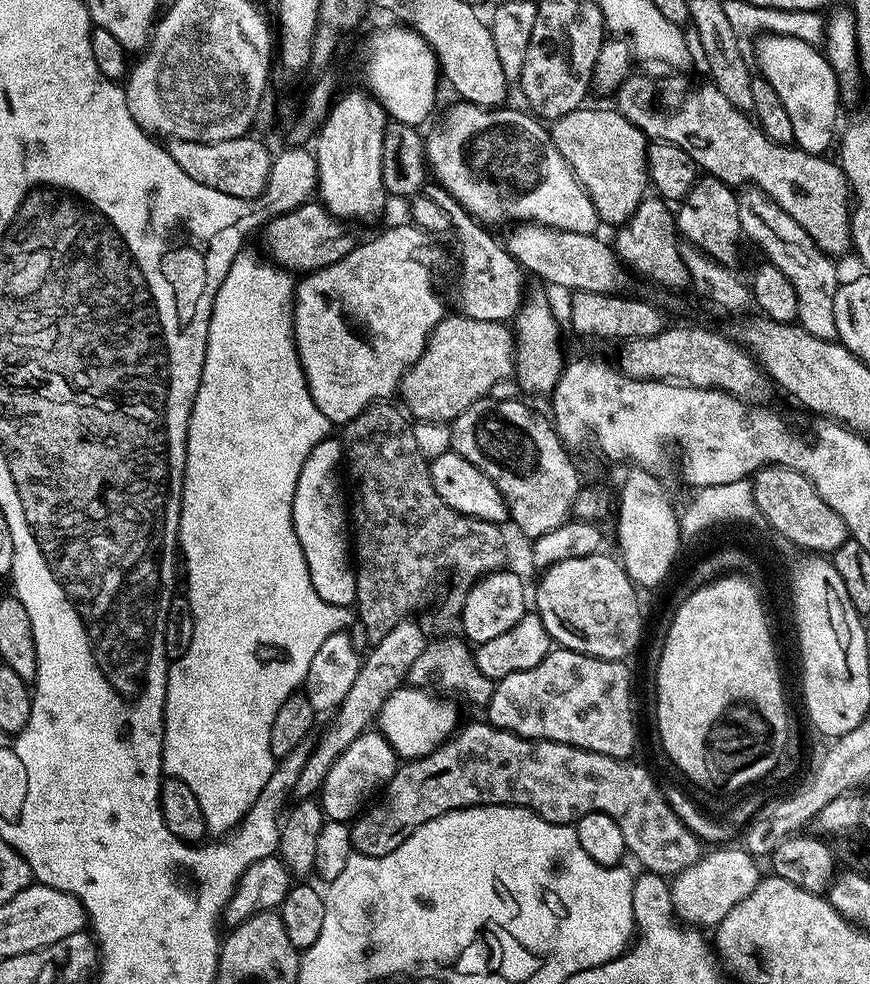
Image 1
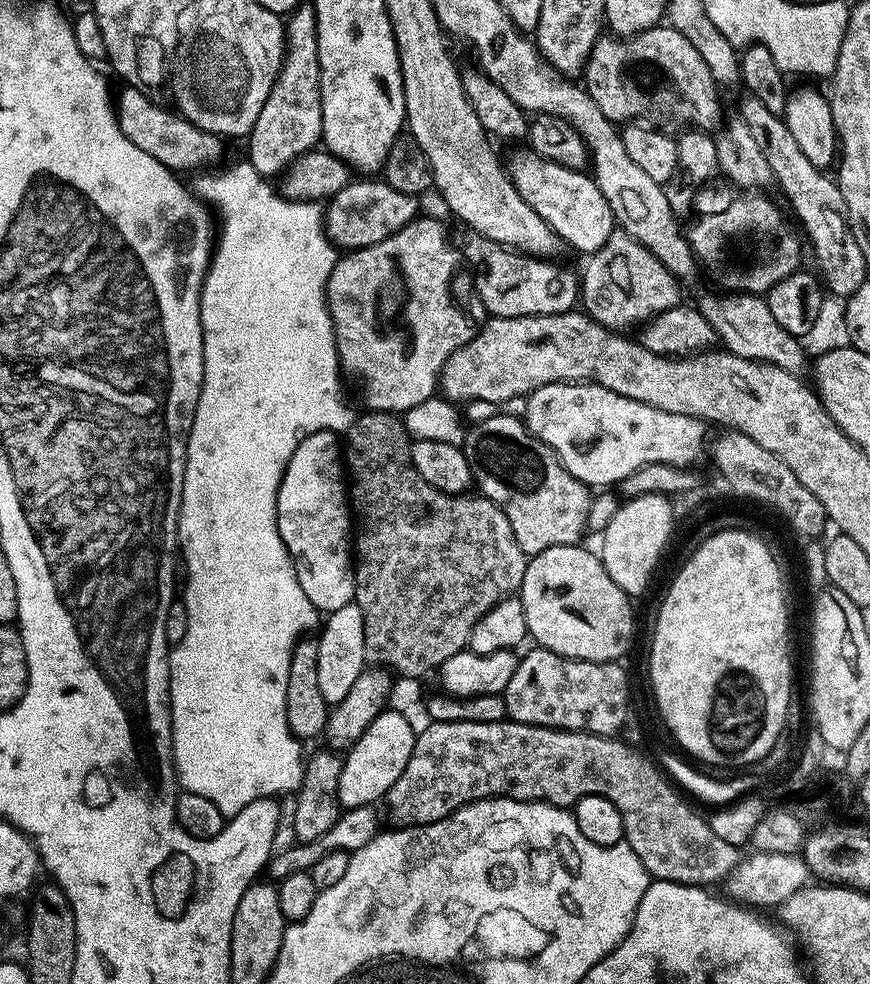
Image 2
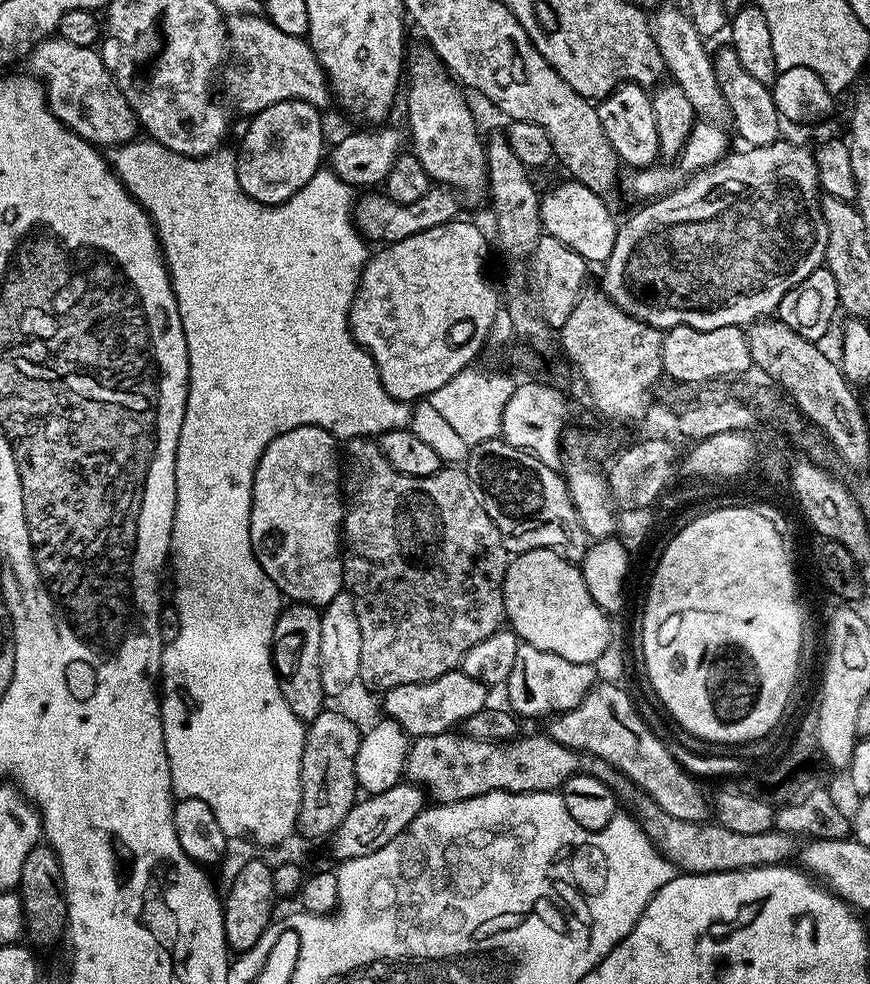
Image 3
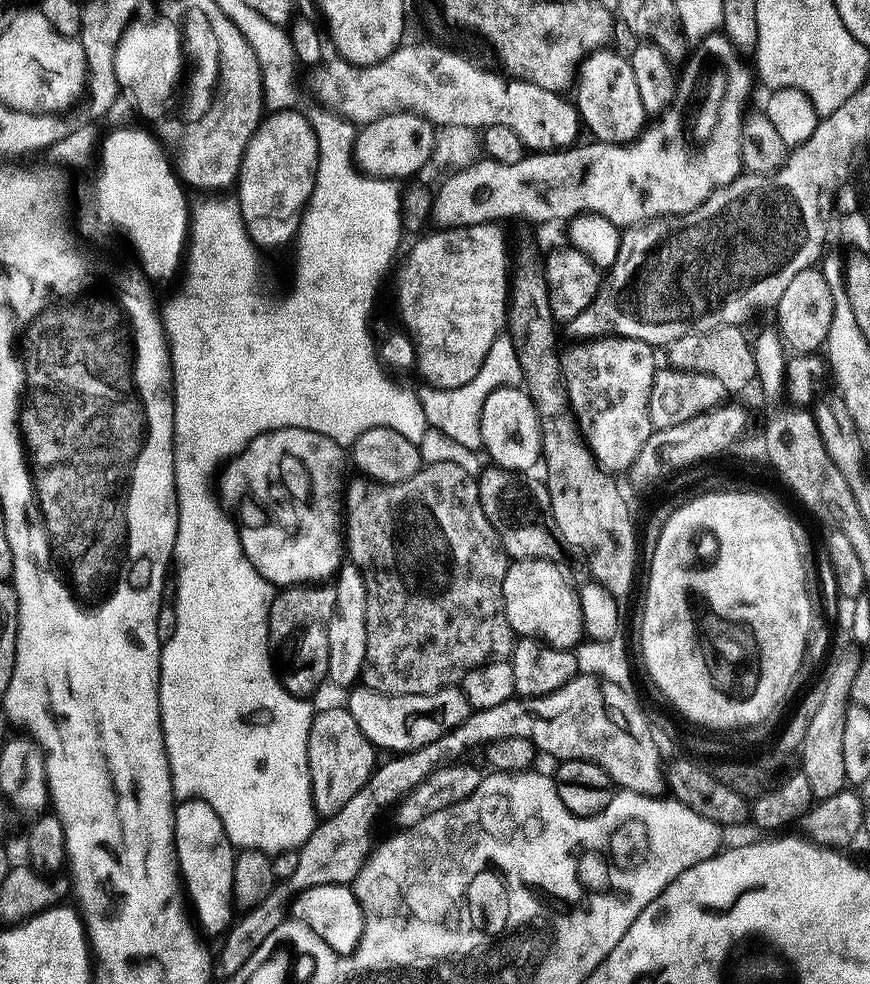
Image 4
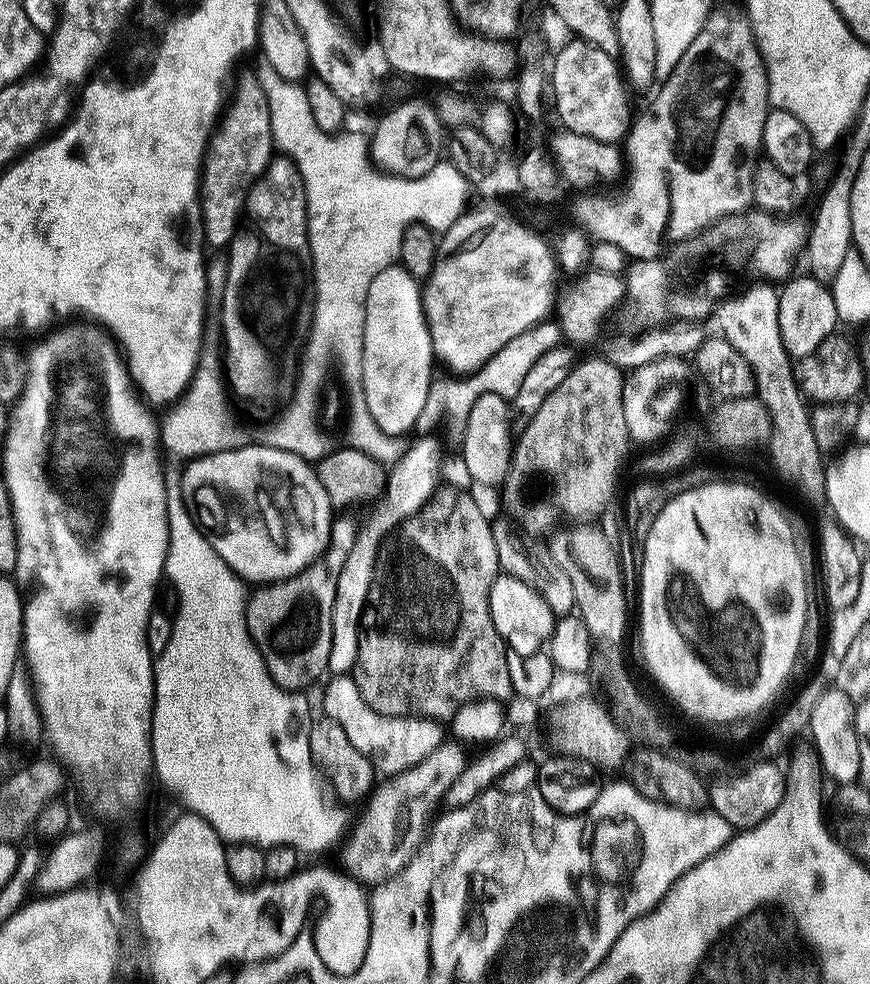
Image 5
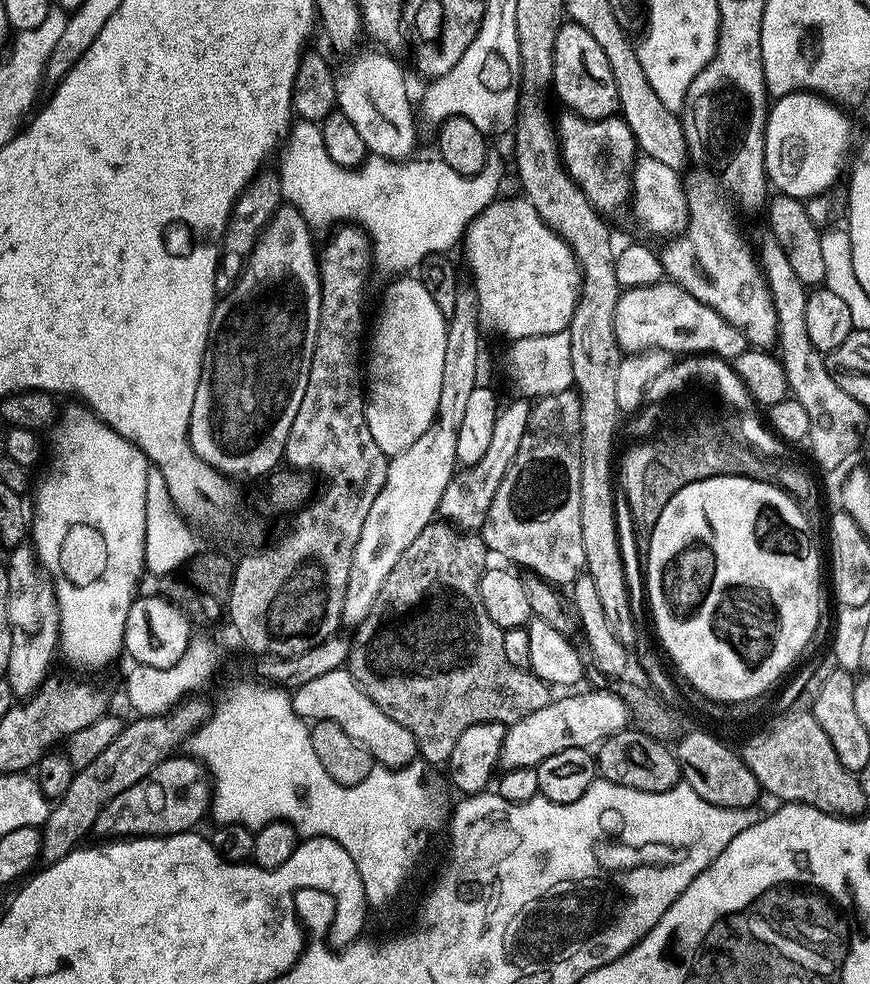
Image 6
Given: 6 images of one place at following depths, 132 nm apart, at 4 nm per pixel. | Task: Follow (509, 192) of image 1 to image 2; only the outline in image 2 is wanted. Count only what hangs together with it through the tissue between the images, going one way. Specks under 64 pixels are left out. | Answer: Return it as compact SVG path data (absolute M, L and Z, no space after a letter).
M531 150L516 152L506 160L506 171L512 184L522 194L522 198L547 224L559 234L569 249L577 248L583 254L598 251L606 238L614 231L612 211L602 198L596 181L587 171L567 168L553 160L547 160Z

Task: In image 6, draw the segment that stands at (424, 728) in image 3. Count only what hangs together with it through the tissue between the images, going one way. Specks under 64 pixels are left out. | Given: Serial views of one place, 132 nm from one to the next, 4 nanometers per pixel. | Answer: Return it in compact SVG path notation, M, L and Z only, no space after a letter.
M344 668L330 670L330 674L322 674L322 678L314 678L291 693L292 705L296 713L309 722L333 720L350 734L350 738L358 741L363 748L368 748L373 761L388 768L403 768L405 764L417 759L416 739L406 726L394 722L363 692L351 672Z

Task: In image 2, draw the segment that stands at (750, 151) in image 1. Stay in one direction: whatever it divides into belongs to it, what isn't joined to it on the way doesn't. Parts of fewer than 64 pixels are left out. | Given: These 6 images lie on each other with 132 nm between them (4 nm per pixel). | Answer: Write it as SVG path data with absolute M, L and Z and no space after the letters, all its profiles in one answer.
M670 26L646 28L634 36L601 35L588 55L582 84L598 110L613 122L651 122L660 126L663 120L673 120L684 124L680 126L712 130L722 120L716 97L718 85L706 62L702 62L702 54Z

